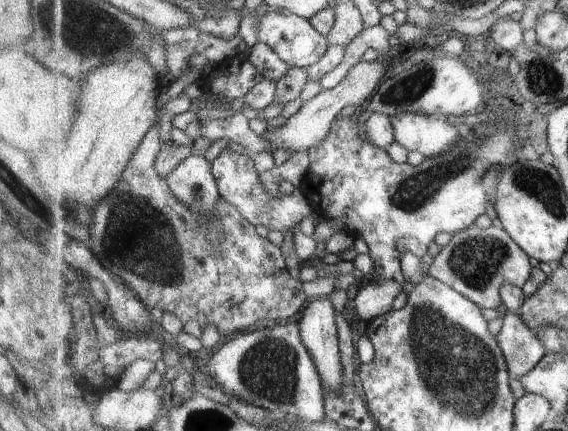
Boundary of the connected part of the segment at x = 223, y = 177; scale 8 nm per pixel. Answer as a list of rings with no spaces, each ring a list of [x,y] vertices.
[[[224,150],[212,163],[213,174],[217,179],[222,199],[235,205],[242,215],[254,225],[263,225],[268,230],[281,232],[290,230],[292,232],[294,225],[298,227],[306,215],[312,215],[314,212],[311,201],[299,187],[295,187],[295,191],[289,196],[278,194],[276,197],[272,197],[260,183],[260,175],[258,175],[259,171],[253,154]]]

